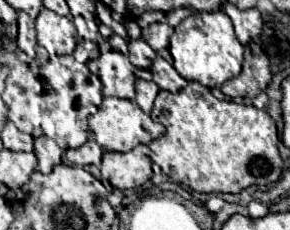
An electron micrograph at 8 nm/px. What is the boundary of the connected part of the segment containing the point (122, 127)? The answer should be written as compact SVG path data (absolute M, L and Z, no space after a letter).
M103 98L97 114L89 118L89 128L93 132L95 142L103 150L111 150L111 152L129 152L139 144L149 144L151 140L165 132L164 126L154 122L150 114L139 110L135 102L123 100L123 98Z

